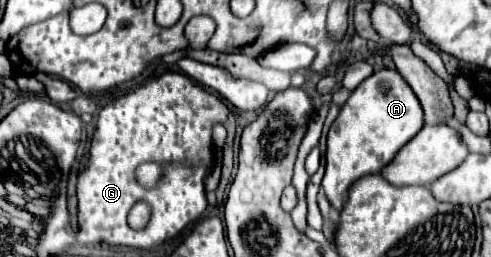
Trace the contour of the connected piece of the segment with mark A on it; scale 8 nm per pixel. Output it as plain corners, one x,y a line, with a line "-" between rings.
384,68
366,78
350,94
328,132
326,174
322,178
322,188
330,204
340,212
350,186
366,174
380,172
396,156
396,152
420,132
422,126
424,112
420,110
420,102
398,72

